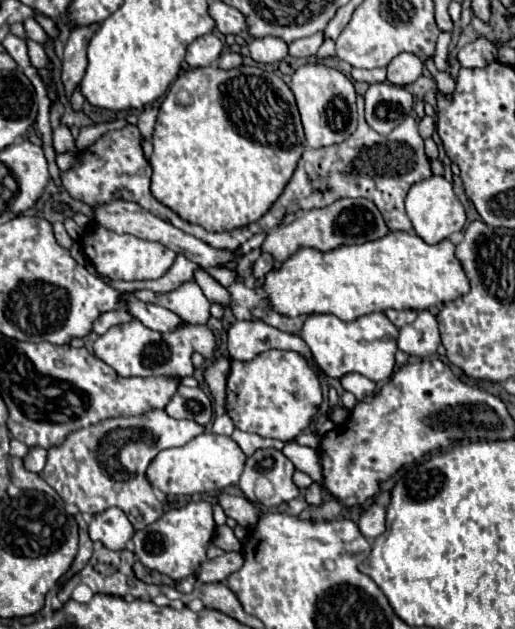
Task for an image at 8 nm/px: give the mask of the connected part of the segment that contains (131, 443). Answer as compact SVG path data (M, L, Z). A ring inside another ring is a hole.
M150 410L142 416L110 418L90 428L72 432L60 446L48 450L48 460L40 476L58 492L58 496L76 504L82 514L100 514L112 506L120 508L136 530L152 524L164 512L154 488L144 472L152 458L172 446L184 446L206 428L194 420L174 420L164 410Z

